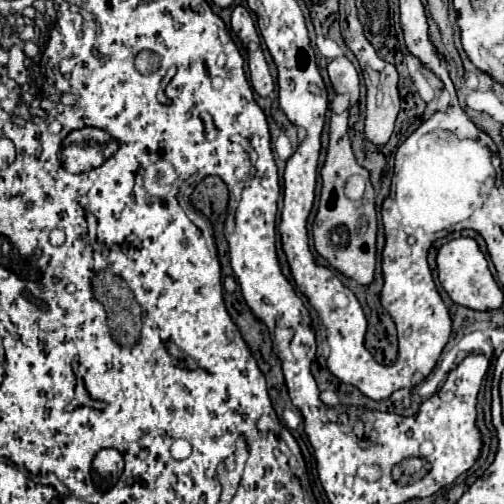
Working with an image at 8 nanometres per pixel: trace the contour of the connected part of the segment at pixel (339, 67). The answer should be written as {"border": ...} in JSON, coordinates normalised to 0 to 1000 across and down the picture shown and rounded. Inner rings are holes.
{"border":[[[677,111],[677,115],[657,119],[649,139],[653,139],[653,159],[665,183],[700,190],[700,206],[704,206],[712,194],[712,147],[704,131],[685,111]]]}

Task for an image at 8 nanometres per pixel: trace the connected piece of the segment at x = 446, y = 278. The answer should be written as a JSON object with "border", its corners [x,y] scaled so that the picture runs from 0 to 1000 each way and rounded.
{"border":[[[907,472],[879,484],[867,504],[867,536],[871,560],[899,599],[938,615],[978,615],[998,607],[998,579],[974,548],[970,524],[938,472]]]}

